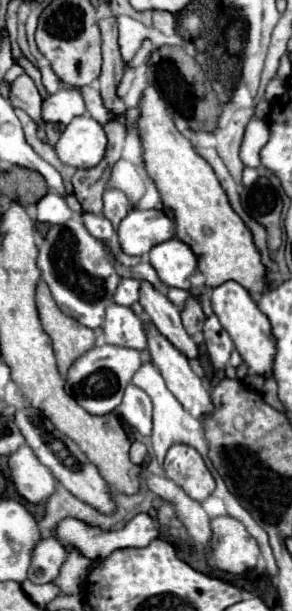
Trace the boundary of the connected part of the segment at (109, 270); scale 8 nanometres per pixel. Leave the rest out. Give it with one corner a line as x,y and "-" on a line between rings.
70,218
64,226
50,226
46,238
38,248
38,268
42,280
48,284
54,302
64,310
64,314
76,318
82,326
92,330
100,328
104,322
106,306
120,282
114,270
114,260
106,252
104,244
90,236
80,218

